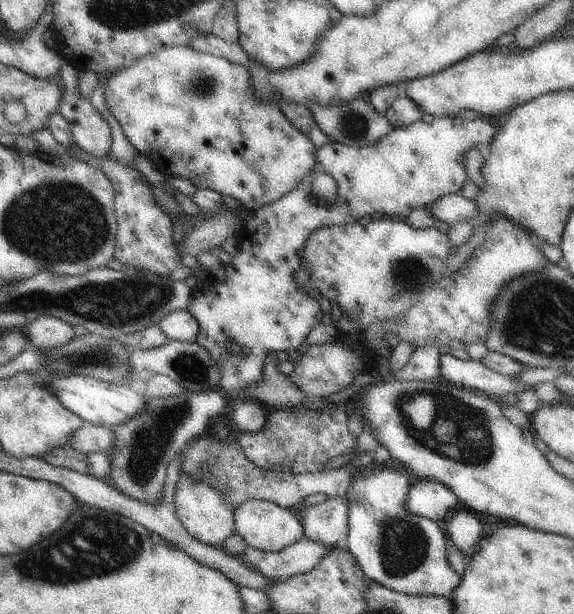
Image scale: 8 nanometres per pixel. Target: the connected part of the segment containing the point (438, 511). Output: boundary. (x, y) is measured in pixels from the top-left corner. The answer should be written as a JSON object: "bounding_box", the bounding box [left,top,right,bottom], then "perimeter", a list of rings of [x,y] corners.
{"bounding_box":[406,479,458,523],"perimeter":[[[417,479],[413,480],[412,487],[410,487],[406,509],[410,513],[437,523],[456,503],[458,503],[458,497],[445,485],[431,479]]]}

